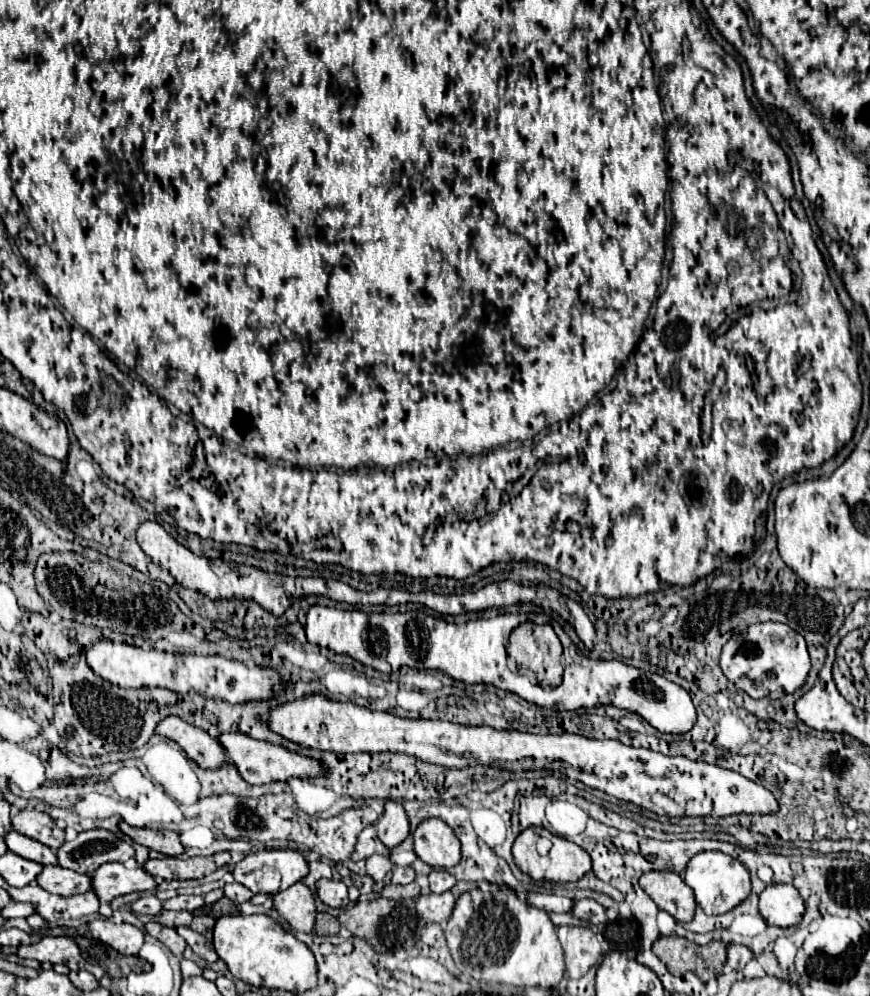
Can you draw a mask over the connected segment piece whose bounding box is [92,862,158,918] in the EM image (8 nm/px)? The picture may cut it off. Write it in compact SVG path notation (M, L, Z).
M120 862L102 864L92 878L92 888L100 898L100 914L104 918L110 918L113 914L110 908L112 898L130 892L150 892L156 890L156 886L154 876L150 876L142 866L128 870Z

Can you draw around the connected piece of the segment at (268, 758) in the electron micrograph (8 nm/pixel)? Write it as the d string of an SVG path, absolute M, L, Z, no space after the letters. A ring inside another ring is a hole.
M238 732L222 734L218 736L218 740L226 748L228 760L238 768L242 778L250 784L266 784L266 782L276 782L276 780L286 782L288 778L318 778L326 774L326 766L320 760L314 760L310 756L300 756L296 752L290 752L284 746L256 740L246 734L238 734Z

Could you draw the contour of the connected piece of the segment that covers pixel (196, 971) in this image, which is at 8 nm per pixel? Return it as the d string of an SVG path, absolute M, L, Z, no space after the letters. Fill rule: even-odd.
M182 958L180 960L180 966L182 966L182 976L184 978L188 978L188 976L200 976L202 974L202 968L196 962L192 962L192 960Z

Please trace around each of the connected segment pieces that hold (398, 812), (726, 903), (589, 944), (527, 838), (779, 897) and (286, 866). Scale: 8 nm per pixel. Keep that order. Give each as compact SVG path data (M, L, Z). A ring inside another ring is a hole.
M386 800L384 808L386 808L384 814L376 822L376 832L378 832L380 842L386 848L394 848L406 840L406 836L410 834L410 824L408 824L408 816L402 804L394 800Z
M700 852L696 854L686 868L684 882L692 888L698 906L712 916L724 914L734 910L740 902L744 902L750 896L750 874L746 866L738 860L734 860L728 854L722 852Z
M560 926L558 938L564 950L568 978L582 978L594 964L602 962L602 944L590 928Z
M526 828L518 834L518 838L514 840L514 846L512 846L512 856L514 856L514 864L524 872L524 874L530 874L530 878L534 880L548 880L548 882L560 882L560 884L566 884L566 882L576 882L578 878L582 878L586 872L592 870L592 862L590 862L590 856L586 854L586 850L582 850L578 844L566 840L566 838L560 838L556 834L550 834L548 830L544 828ZM544 836L552 842L552 848L546 856L538 856L536 852L536 840Z
M770 884L760 894L760 914L772 926L796 926L804 914L804 902L794 886Z
M262 850L248 854L232 872L236 882L248 886L254 894L276 894L306 878L310 868L296 850Z

